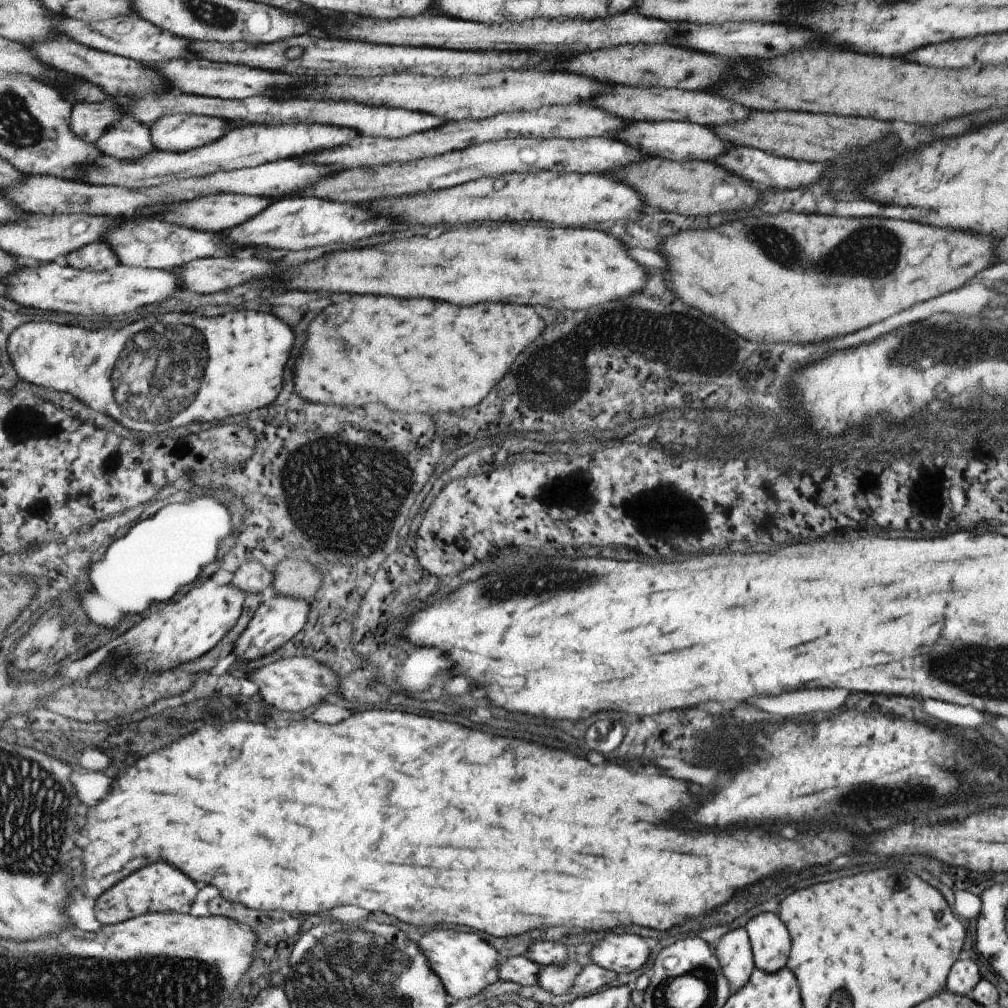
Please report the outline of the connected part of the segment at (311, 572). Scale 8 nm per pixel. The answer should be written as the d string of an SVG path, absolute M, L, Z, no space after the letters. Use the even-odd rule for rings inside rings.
M285 559L273 568L274 579L268 595L315 600L321 588L323 574L319 568L301 559Z

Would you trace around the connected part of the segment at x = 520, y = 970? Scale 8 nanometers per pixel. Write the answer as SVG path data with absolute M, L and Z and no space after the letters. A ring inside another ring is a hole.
M521 955L501 962L500 979L519 983L523 987L540 984L542 965L529 956Z

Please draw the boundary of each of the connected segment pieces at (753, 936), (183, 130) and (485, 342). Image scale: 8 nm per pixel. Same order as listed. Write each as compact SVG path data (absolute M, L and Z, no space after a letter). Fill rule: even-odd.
M759 914L743 926L746 930L755 969L777 972L786 966L790 938L785 925L773 914Z
M173 113L157 119L150 129L153 144L160 151L187 152L221 138L229 124L221 118Z
M351 296L341 304L333 304L321 312L311 324L309 338L305 342L305 360L303 356L295 363L297 378L295 378L295 392L311 402L323 404L339 404L339 406L365 406L373 402L381 402L399 412L417 412L417 414L439 414L449 410L461 410L473 404L479 404L493 388L495 382L501 382L503 376L509 372L511 364L517 360L519 352L523 352L545 328L545 320L529 306L513 306L513 304L477 304L477 306L455 306L439 300L407 300L407 298L393 298L393 296Z

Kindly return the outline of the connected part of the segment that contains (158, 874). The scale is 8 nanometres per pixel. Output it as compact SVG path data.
M157 862L135 871L113 888L105 891L96 900L95 912L98 921L103 925L118 925L147 913L189 914L199 894L199 886L187 874L183 874L179 868L167 862Z

